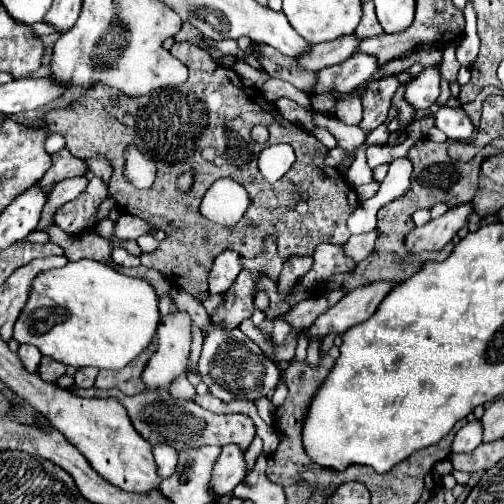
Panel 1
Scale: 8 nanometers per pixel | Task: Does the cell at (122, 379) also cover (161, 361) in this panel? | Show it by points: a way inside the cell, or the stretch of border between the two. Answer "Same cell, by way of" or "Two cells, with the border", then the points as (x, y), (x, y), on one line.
Two cells, with the border (149, 391), (148, 385), (143, 381), (142, 374), (145, 370), (146, 364), (148, 364), (150, 358), (153, 356), (153, 353), (157, 350), (157, 335)

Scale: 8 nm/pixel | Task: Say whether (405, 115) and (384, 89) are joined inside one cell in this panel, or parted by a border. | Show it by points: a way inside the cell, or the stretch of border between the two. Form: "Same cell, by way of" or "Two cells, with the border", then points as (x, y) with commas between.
Two cells, with the border (391, 107), (392, 98), (394, 97), (397, 89), (401, 86), (401, 84)

